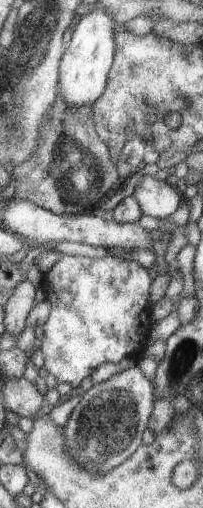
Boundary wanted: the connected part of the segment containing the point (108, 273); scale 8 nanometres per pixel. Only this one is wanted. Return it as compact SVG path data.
M61 256L57 260L57 263L49 270L45 272L45 282L42 283L46 300L51 305L49 312L49 318L47 322L41 323L44 330L44 334L41 336L38 342L38 347L45 356L44 368L47 373L53 375L59 382L68 383L73 388L84 388L91 377L93 371L103 363L119 363L123 358L128 356L142 356L145 348L148 346L148 340L154 333L154 321L152 320L151 305L149 304L149 292L152 284L152 279L149 276L149 269L143 268L139 262L135 260L128 260L125 257L120 256L105 256L105 258L88 258L85 256Z

